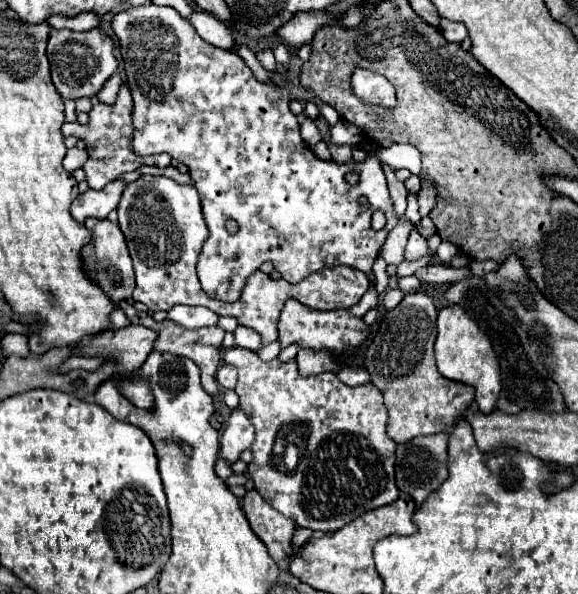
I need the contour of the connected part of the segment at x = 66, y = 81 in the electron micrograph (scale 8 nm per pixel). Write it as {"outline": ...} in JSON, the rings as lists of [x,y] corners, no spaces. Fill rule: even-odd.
{"outline":[[[53,29],[49,33],[47,57],[51,63],[51,79],[63,99],[95,97],[107,77],[117,69],[117,59],[113,55],[113,39],[103,29],[91,29],[85,33],[69,29]]]}

